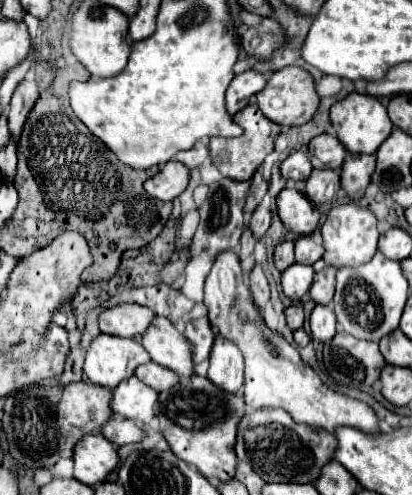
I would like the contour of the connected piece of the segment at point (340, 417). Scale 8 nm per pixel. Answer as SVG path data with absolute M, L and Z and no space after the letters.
M220 252L216 256L216 262L204 286L204 304L208 308L212 328L218 330L218 334L222 334L224 338L236 342L244 354L244 400L248 406L282 408L298 424L308 424L330 434L334 434L338 426L352 426L364 434L382 432L380 420L368 404L326 388L318 374L302 362L298 350L264 324L260 312L256 312L256 304L252 302L250 288L244 282L236 252Z

